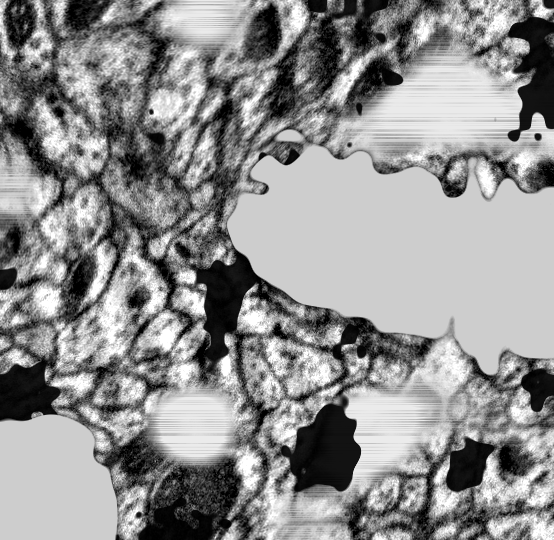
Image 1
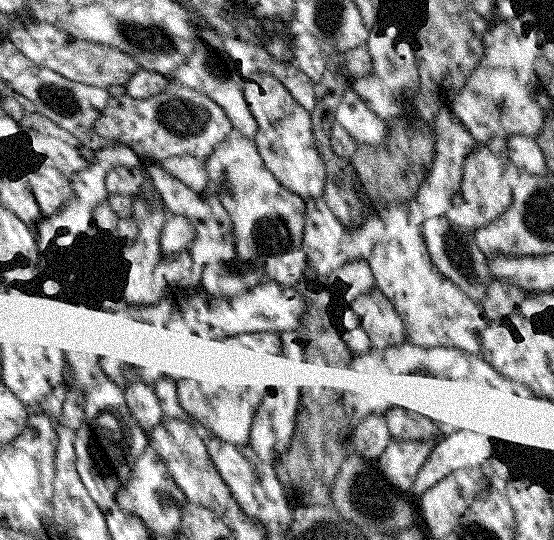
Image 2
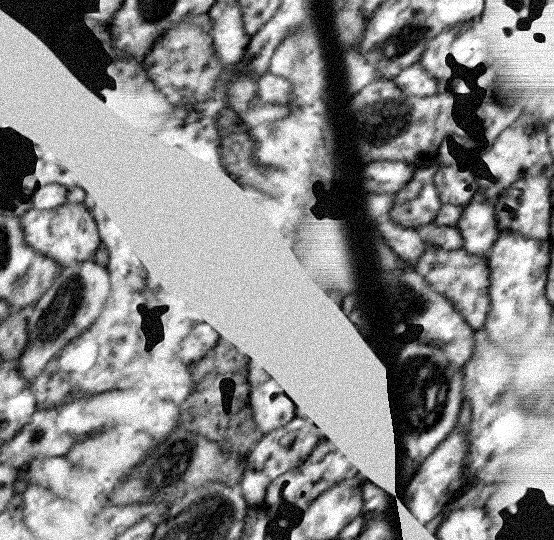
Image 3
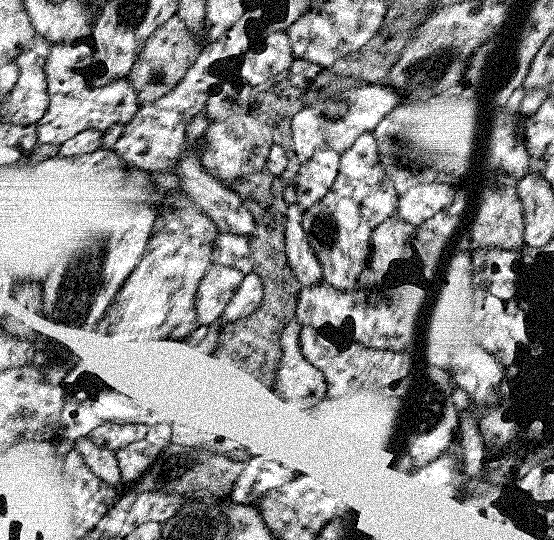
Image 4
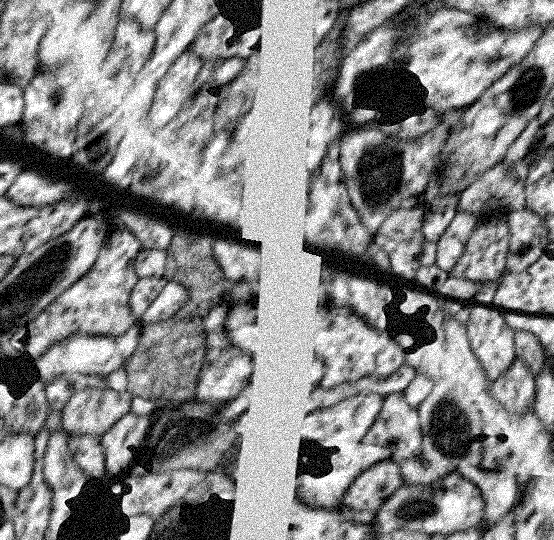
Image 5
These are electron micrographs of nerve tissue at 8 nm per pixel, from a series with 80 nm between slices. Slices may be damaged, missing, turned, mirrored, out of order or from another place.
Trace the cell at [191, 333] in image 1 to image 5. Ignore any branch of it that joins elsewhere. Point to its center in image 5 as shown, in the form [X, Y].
[174, 297]

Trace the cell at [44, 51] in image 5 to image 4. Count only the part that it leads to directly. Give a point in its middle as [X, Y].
[226, 3]

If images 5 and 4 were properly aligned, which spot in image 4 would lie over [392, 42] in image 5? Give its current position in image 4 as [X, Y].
[444, 40]

